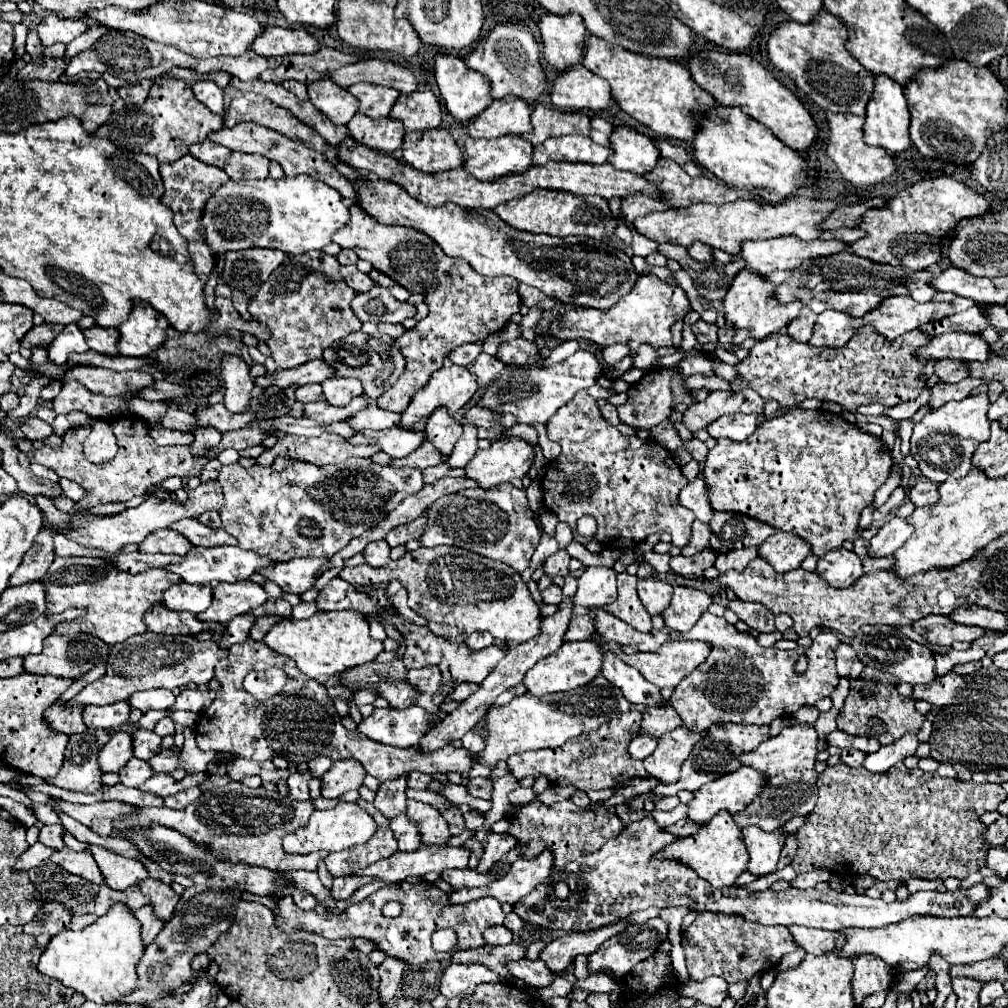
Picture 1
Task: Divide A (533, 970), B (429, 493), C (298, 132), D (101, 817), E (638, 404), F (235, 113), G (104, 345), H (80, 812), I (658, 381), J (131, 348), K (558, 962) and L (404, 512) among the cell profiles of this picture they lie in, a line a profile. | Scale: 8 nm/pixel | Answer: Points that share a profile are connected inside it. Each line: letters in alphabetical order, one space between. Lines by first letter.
A
B L
C F
D H
E I
G
J
K

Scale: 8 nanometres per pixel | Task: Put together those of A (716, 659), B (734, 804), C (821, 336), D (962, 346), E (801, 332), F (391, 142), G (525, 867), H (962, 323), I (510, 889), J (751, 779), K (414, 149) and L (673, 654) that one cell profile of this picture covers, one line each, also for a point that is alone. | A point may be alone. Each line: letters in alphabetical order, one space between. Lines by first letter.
A
B J
C
D
E
F
G I
H
K
L

